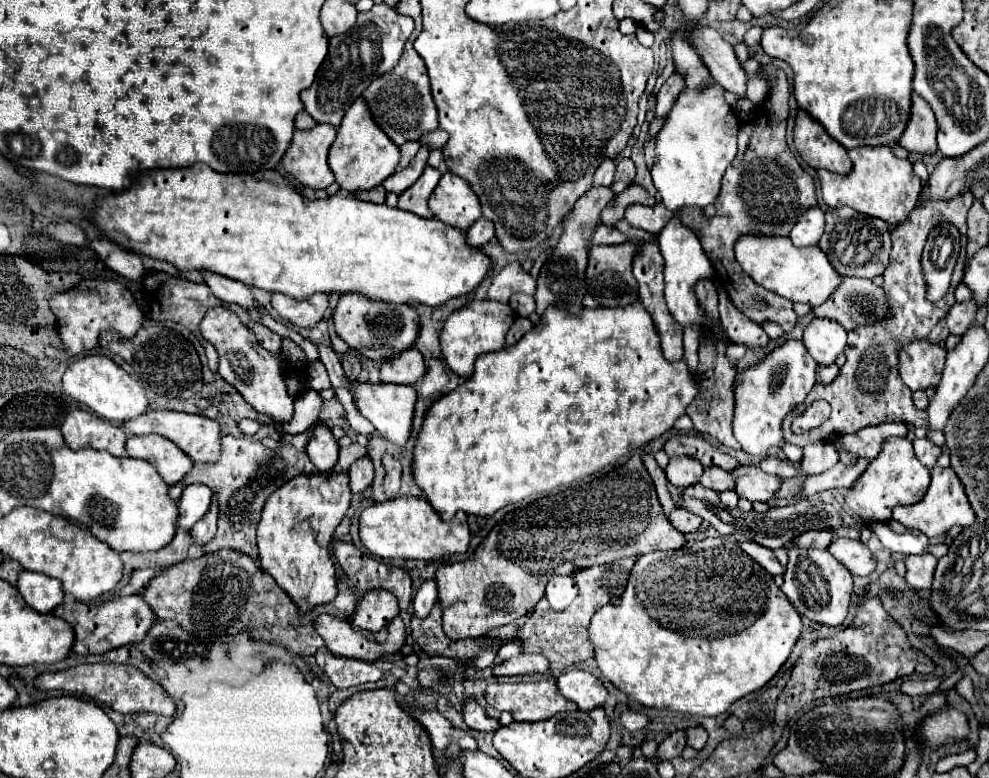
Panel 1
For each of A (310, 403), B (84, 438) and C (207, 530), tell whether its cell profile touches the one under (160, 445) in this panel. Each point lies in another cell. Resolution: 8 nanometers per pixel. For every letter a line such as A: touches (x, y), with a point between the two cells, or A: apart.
A: apart
B: touches (125, 447)
C: apart

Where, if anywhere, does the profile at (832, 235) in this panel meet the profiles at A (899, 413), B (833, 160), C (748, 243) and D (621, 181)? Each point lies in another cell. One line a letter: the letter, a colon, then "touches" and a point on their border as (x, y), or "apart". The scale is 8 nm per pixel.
A: touches (889, 256)
B: apart
C: touches (829, 262)
D: apart

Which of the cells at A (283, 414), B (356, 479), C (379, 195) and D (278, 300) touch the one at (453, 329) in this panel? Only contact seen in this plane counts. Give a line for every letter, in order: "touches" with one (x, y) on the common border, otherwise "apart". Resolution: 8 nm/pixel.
A: apart
B: apart
C: apart
D: apart

